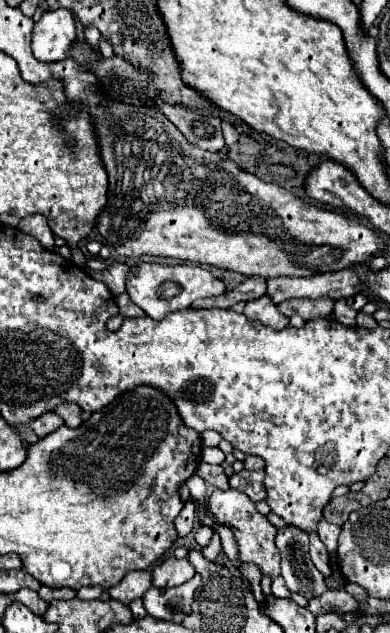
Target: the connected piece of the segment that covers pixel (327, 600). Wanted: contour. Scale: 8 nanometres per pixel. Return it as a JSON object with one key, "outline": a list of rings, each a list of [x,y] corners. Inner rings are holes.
{"outline":[[[342,587],[342,589],[336,589],[336,591],[328,589],[326,595],[322,595],[322,599],[312,599],[306,605],[306,609],[314,615],[324,615],[324,613],[334,613],[334,611],[344,615],[344,613],[354,613],[356,605],[358,605],[356,599],[352,595],[348,595]]]}

